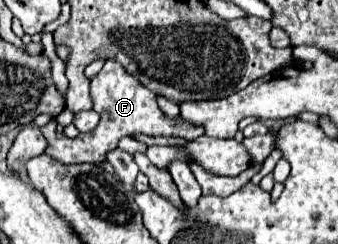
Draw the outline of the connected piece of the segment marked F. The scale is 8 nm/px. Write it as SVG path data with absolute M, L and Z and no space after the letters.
M105 61L99 75L91 79L91 99L93 109L101 115L99 125L89 133L79 133L75 139L67 139L63 133L56 131L56 120L41 128L47 139L45 153L55 161L65 165L73 163L101 163L111 149L117 148L117 141L121 137L131 137L133 133L143 133L151 137L181 137L181 139L197 139L205 131L199 125L191 125L185 119L169 119L157 105L155 93L151 93L145 85L141 85L133 75L129 75L117 61Z

